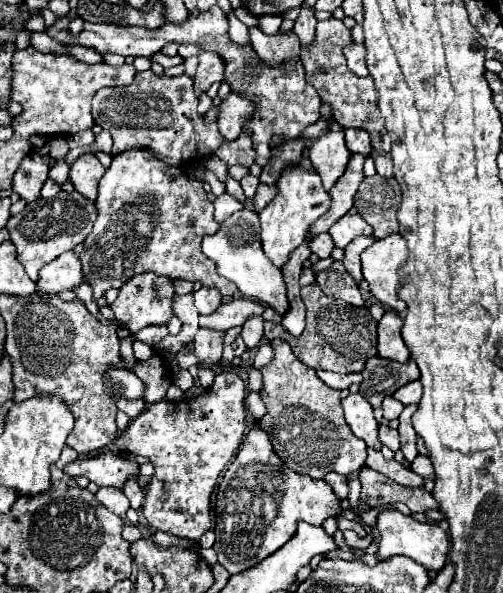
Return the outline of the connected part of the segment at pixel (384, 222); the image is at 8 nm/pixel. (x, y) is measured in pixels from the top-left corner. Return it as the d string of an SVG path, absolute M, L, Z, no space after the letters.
M379 175L365 177L355 195L355 207L359 215L373 227L375 239L385 239L397 233L397 203L401 191L393 177L385 179Z

